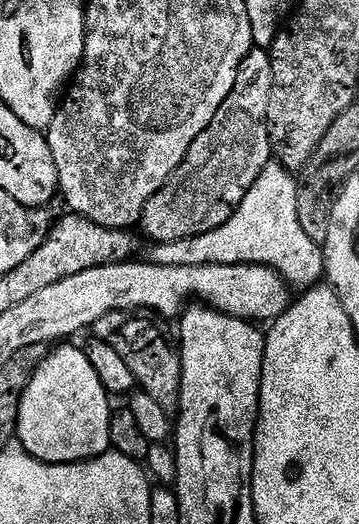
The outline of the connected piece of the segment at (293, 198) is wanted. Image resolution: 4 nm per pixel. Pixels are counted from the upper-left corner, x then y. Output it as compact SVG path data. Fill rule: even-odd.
M272 162L264 166L260 178L244 194L244 202L216 230L180 242L151 247L149 263L160 266L208 266L209 264L263 264L274 268L291 289L310 288L323 279L326 257L323 249L300 227L298 190L300 184L284 165Z

